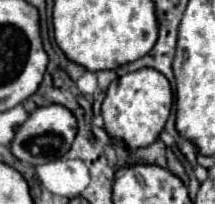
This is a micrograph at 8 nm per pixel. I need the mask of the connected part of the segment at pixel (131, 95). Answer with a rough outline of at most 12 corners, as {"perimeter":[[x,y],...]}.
{"perimeter":[[154,68],[116,78],[104,128],[128,148],[154,144],[172,88]]}

